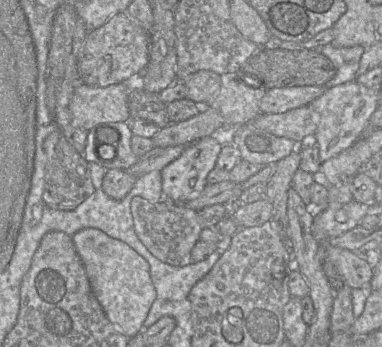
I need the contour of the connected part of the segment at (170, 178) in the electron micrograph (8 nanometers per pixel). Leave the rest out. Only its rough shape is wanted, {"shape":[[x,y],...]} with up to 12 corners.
{"shape":[[219,133],[185,146],[160,171],[165,199],[203,191],[223,147]]}

